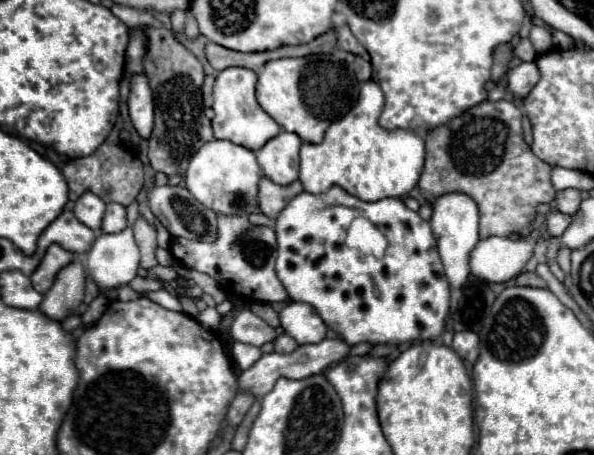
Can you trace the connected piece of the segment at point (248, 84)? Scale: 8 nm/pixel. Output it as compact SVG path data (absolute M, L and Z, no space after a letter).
M229 67L223 69L213 85L213 133L217 139L227 139L251 151L259 151L269 139L281 133L281 127L259 107L255 99L255 83L257 75L251 69L243 67Z

